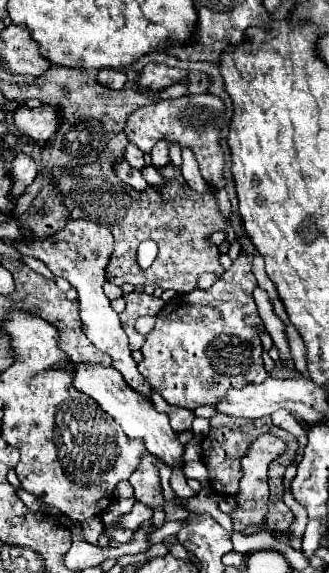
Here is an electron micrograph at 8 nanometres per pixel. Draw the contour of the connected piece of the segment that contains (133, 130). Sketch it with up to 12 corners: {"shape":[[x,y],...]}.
{"shape":[[214,94],[160,100],[128,116],[144,154],[158,140],[190,148],[202,178],[226,186]]}

